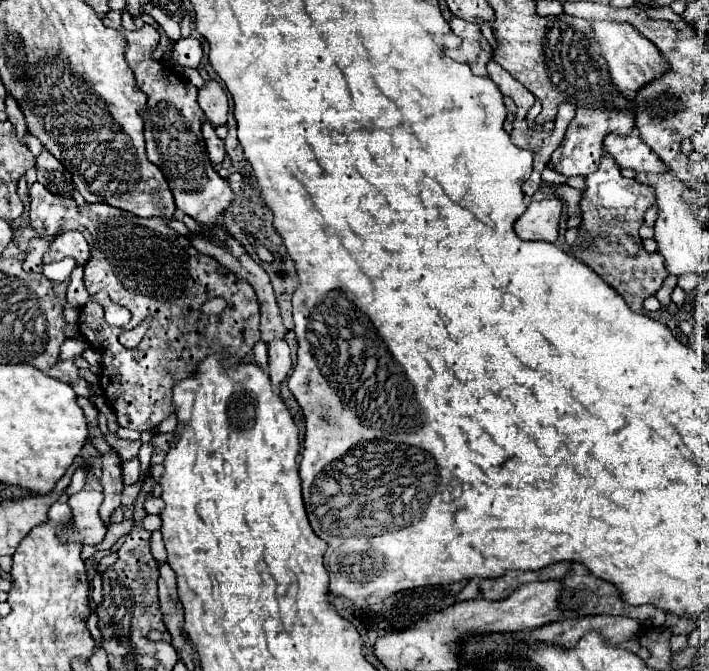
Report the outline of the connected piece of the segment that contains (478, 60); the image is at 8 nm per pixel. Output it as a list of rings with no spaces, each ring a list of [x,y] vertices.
[[[452,15],[448,23],[452,33],[462,39],[462,47],[458,51],[446,49],[444,53],[456,61],[468,63],[476,75],[486,75],[486,63],[490,61],[490,43],[480,33],[480,27],[456,15]]]

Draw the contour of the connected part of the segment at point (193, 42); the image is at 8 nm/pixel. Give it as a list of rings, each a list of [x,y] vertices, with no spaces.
[[[192,35],[176,41],[172,59],[176,63],[180,63],[180,65],[186,65],[186,67],[198,67],[200,59],[202,59],[202,45],[200,45],[200,41],[196,37],[192,37]]]

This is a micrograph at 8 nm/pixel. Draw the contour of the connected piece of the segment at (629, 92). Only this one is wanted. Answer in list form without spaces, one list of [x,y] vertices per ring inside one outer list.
[[[590,21],[592,25],[592,37],[594,41],[600,45],[600,53],[606,59],[608,65],[608,73],[610,79],[614,83],[614,87],[626,97],[626,99],[634,99],[638,89],[642,85],[646,85],[646,81],[654,79],[654,75],[666,71],[666,61],[660,57],[658,49],[652,45],[652,41],[648,41],[646,37],[642,37],[634,27],[630,27],[628,23],[618,23],[618,21]]]

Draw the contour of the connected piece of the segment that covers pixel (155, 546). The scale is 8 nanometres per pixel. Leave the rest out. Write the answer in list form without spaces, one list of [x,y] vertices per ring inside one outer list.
[[[154,531],[154,533],[152,533],[152,555],[154,555],[154,559],[156,559],[158,563],[166,559],[166,549],[164,549],[164,541],[162,541],[160,531]]]

